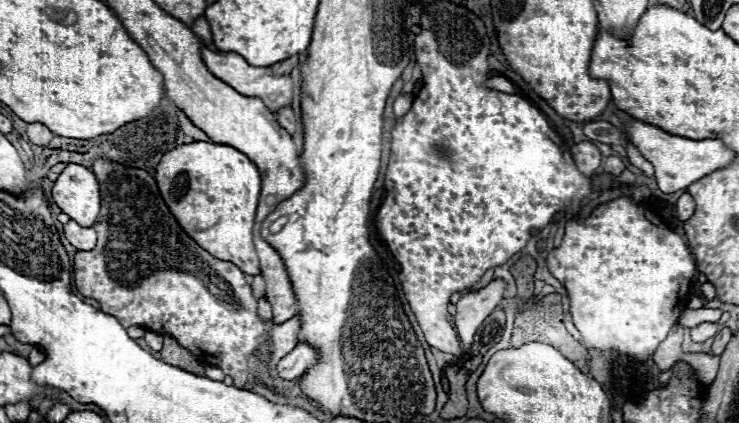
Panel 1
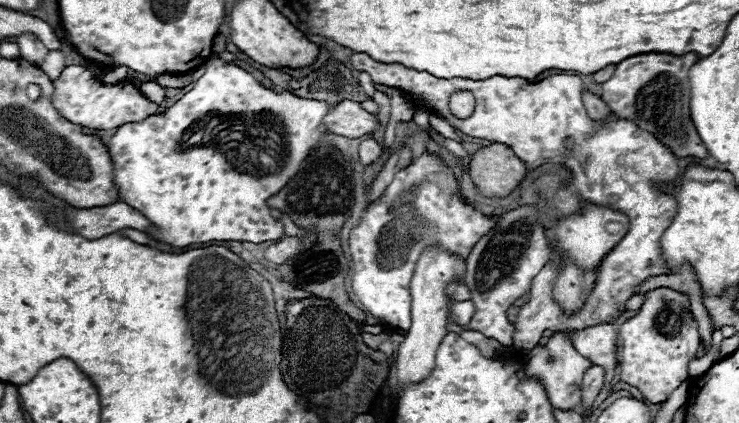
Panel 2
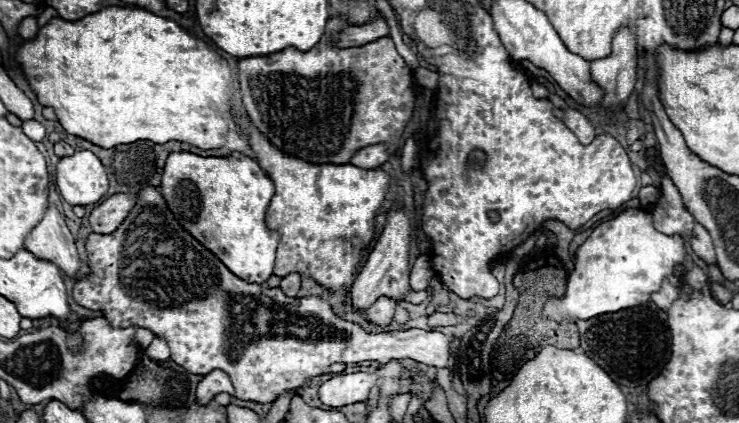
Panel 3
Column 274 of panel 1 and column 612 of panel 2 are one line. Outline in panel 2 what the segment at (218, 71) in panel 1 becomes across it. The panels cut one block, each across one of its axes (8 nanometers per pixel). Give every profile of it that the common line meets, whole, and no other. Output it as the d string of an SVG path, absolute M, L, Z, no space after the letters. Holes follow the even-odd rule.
M648 52L622 60L610 80L602 84L602 100L618 118L636 122L638 128L654 134L664 146L668 146L674 156L696 156L708 158L694 122L690 122L690 78L688 70L698 62L694 52L674 56L664 52Z

